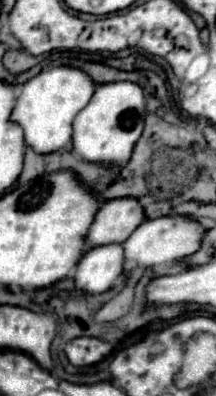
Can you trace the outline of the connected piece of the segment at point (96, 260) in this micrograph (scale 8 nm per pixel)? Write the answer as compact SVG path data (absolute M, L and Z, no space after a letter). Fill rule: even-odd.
M98 245L96 249L88 249L82 259L78 261L76 273L74 273L74 283L78 289L86 293L104 293L108 291L116 279L124 271L124 249L122 245Z

